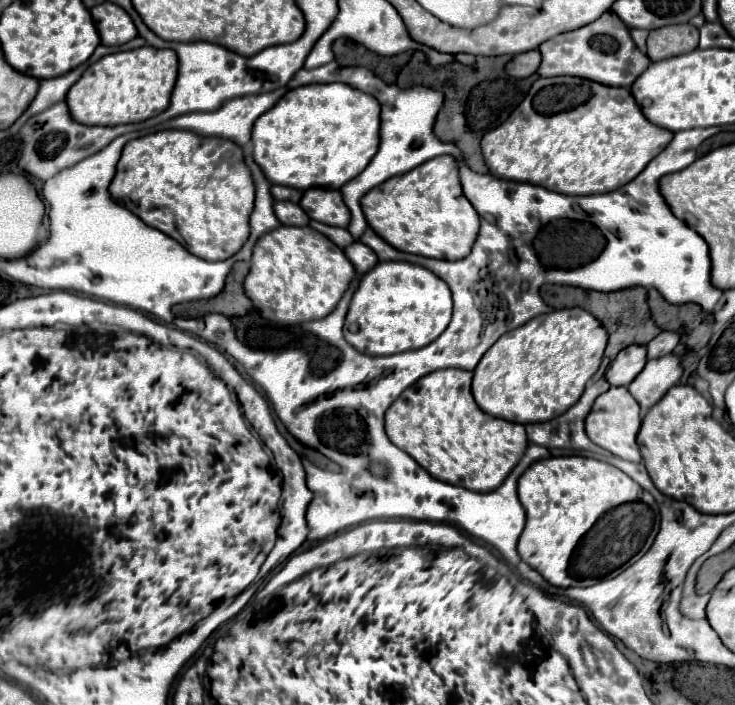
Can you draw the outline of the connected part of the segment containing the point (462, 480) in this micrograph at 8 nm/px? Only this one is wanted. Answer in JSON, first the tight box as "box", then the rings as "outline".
{"box":[385,368,527,492],"outline":[[[445,368],[409,386],[385,412],[389,440],[437,480],[473,492],[491,492],[527,450],[525,426],[483,412],[471,394],[473,372]]]}

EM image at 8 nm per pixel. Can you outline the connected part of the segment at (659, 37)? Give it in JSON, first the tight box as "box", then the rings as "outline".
{"box":[647,24,699,62],"outline":[[[691,24],[665,26],[649,32],[647,56],[655,62],[695,50],[697,44],[699,44],[699,30],[695,26]]]}

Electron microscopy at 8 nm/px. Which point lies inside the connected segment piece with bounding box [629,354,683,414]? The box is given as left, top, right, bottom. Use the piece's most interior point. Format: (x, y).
(659, 375)

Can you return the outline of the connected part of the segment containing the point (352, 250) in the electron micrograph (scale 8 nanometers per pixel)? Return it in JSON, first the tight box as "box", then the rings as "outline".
{"box":[345,242,377,274],"outline":[[[361,242],[349,244],[345,248],[345,254],[353,262],[357,274],[365,274],[365,272],[369,272],[369,268],[373,268],[377,264],[377,254],[369,246],[365,246]]]}

